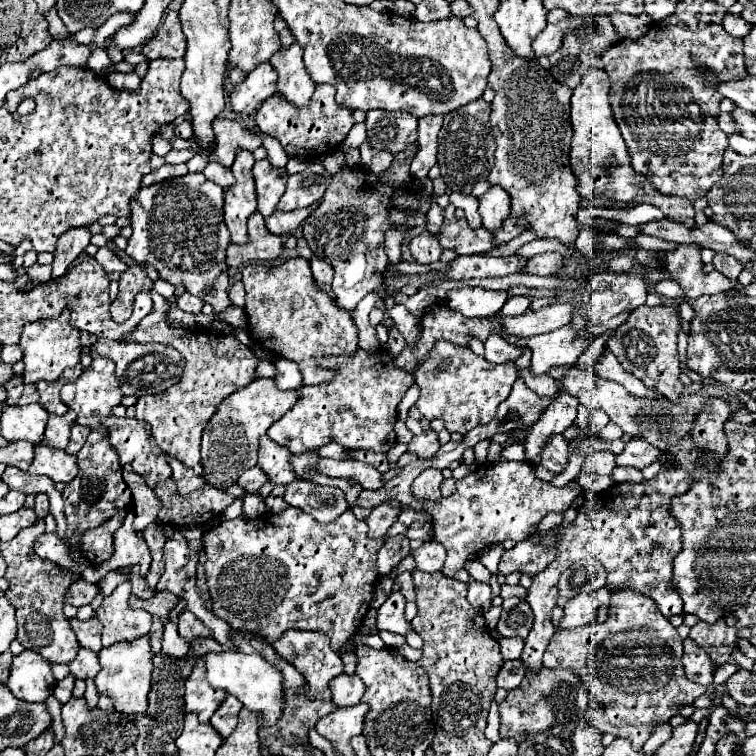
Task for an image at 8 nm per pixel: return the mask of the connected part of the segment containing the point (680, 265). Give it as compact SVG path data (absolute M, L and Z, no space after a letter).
M679 245L673 253L665 253L665 269L677 279L687 297L697 299L701 295L715 295L733 289L737 281L725 277L723 273L703 273L699 251L699 245Z

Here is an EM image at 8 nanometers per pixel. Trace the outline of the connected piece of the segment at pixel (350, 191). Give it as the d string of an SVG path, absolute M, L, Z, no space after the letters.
M417 143L409 145L405 151L397 153L391 167L377 175L373 171L367 171L363 167L343 167L339 173L333 175L333 181L331 185L327 187L323 199L321 199L321 205L307 217L307 221L303 223L303 237L307 241L307 245L311 247L311 251L329 261L329 265L333 265L335 269L335 279L333 279L333 293L335 293L335 301L339 305L339 309L345 309L345 311L353 311L357 307L357 303L373 293L373 291L379 291L383 287L383 295L385 295L385 277L383 273L387 271L387 265L389 265L389 259L385 259L385 251L383 251L383 245L385 245L385 233L389 229L407 229L407 225L397 225L397 223L391 223L389 215L393 211L401 211L397 205L393 205L393 197L395 195L401 195L401 193L411 193L415 195L417 189L415 189L415 179L413 175L409 173L409 165L413 161L417 153Z

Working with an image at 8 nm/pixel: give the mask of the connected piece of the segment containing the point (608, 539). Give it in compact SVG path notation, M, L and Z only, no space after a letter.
M663 465L653 481L613 485L613 489L589 495L583 501L573 527L567 527L563 533L555 561L545 571L533 575L527 603L533 609L535 623L529 637L525 639L525 649L521 653L521 663L531 673L539 673L543 667L543 653L555 633L555 625L551 623L551 609L555 607L559 595L557 581L567 567L593 567L601 563L601 567L607 569L611 587L633 587L635 593L651 597L665 617L683 613L681 597L673 587L673 559L681 551L681 527L679 521L669 513L669 507L671 499L687 493L689 487L691 477L683 469L675 465Z

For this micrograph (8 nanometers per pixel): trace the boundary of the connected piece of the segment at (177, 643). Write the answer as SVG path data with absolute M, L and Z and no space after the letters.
M179 599L177 607L169 613L169 621L165 623L165 637L163 637L163 655L169 655L173 659L187 659L189 653L189 643L177 633L177 619L179 611L185 609L185 601Z

